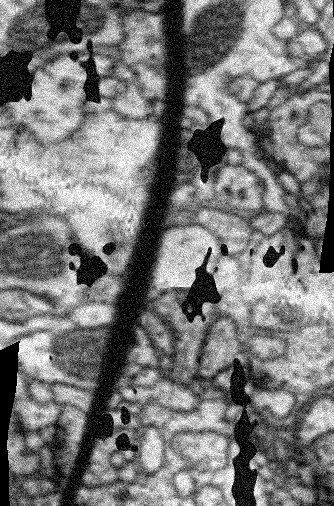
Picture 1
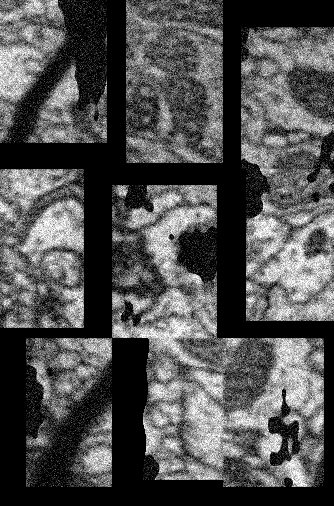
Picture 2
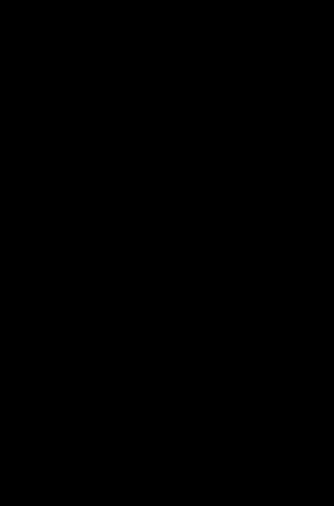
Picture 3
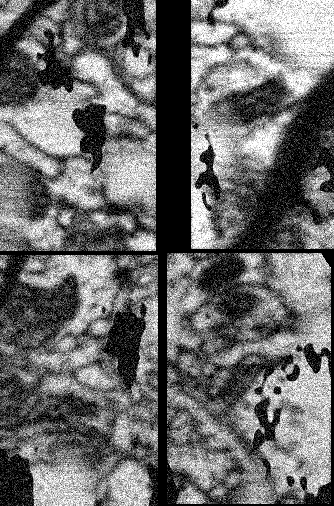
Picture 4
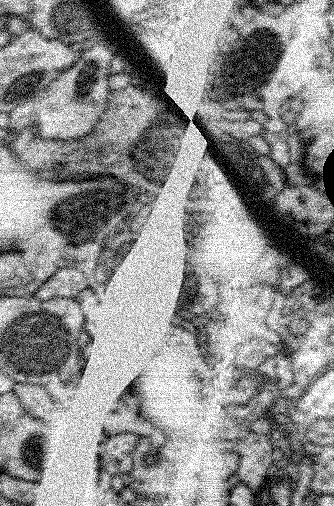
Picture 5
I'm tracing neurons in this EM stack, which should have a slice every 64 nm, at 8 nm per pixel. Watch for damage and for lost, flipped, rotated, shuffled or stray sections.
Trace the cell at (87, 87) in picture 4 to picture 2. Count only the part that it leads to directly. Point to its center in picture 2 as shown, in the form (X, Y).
(64, 361)

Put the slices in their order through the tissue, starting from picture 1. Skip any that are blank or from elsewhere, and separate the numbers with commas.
1, 2, 5, 4

